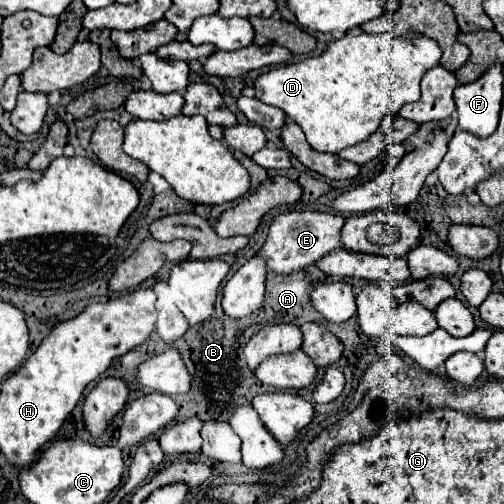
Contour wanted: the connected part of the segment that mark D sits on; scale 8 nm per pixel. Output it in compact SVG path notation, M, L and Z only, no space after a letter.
M391 31L385 33L345 33L341 39L331 41L319 57L307 57L297 63L287 63L255 79L255 97L267 105L279 107L289 119L293 119L305 133L309 145L317 151L339 153L349 145L365 141L377 127L381 127L387 115L393 115L401 105L417 101L421 95L419 83L425 71L439 65L441 49L433 39L407 39Z

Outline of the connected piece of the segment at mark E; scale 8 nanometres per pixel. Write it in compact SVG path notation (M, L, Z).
M285 211L277 215L269 225L269 235L261 249L267 259L267 269L287 275L307 267L309 263L317 263L321 257L325 257L325 253L341 247L343 221L345 219L341 215L321 211Z

